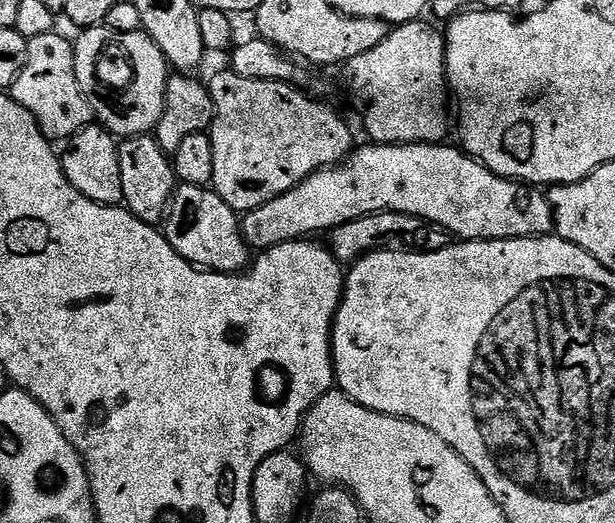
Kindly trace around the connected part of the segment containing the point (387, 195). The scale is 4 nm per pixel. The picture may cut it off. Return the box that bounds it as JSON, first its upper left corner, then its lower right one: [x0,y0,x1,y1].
[241,142,554,250]

